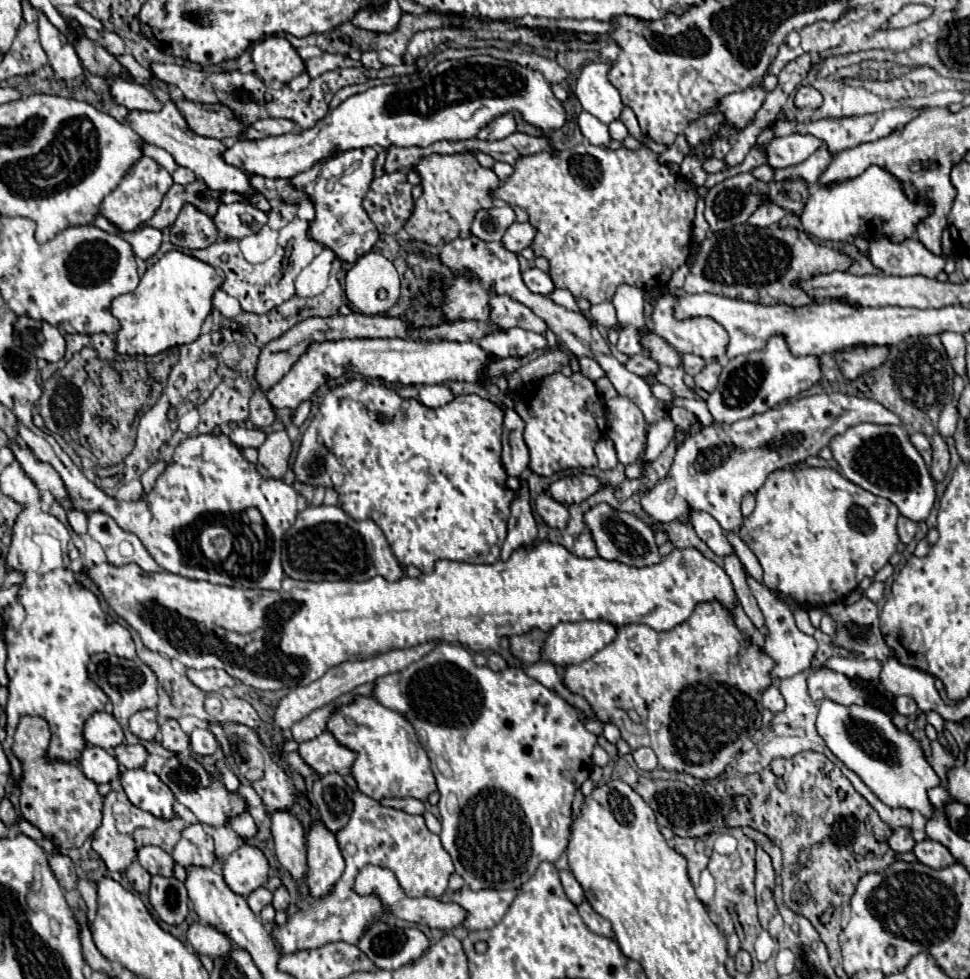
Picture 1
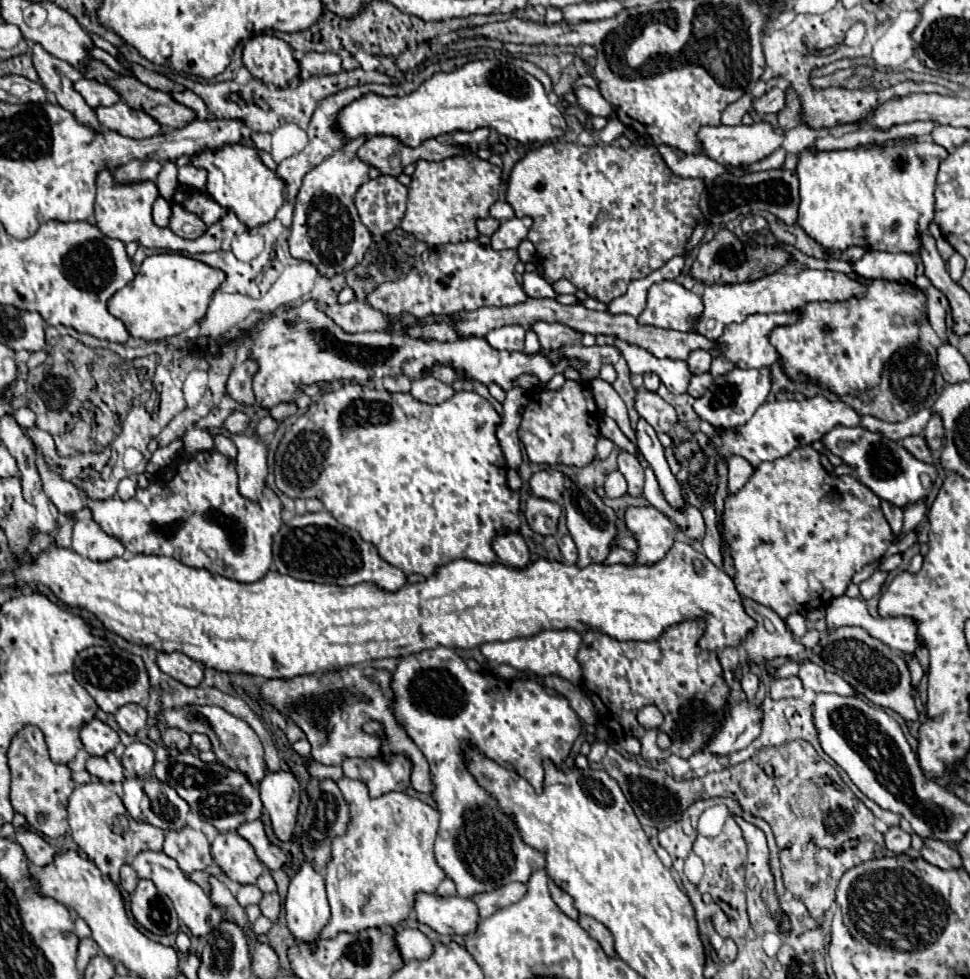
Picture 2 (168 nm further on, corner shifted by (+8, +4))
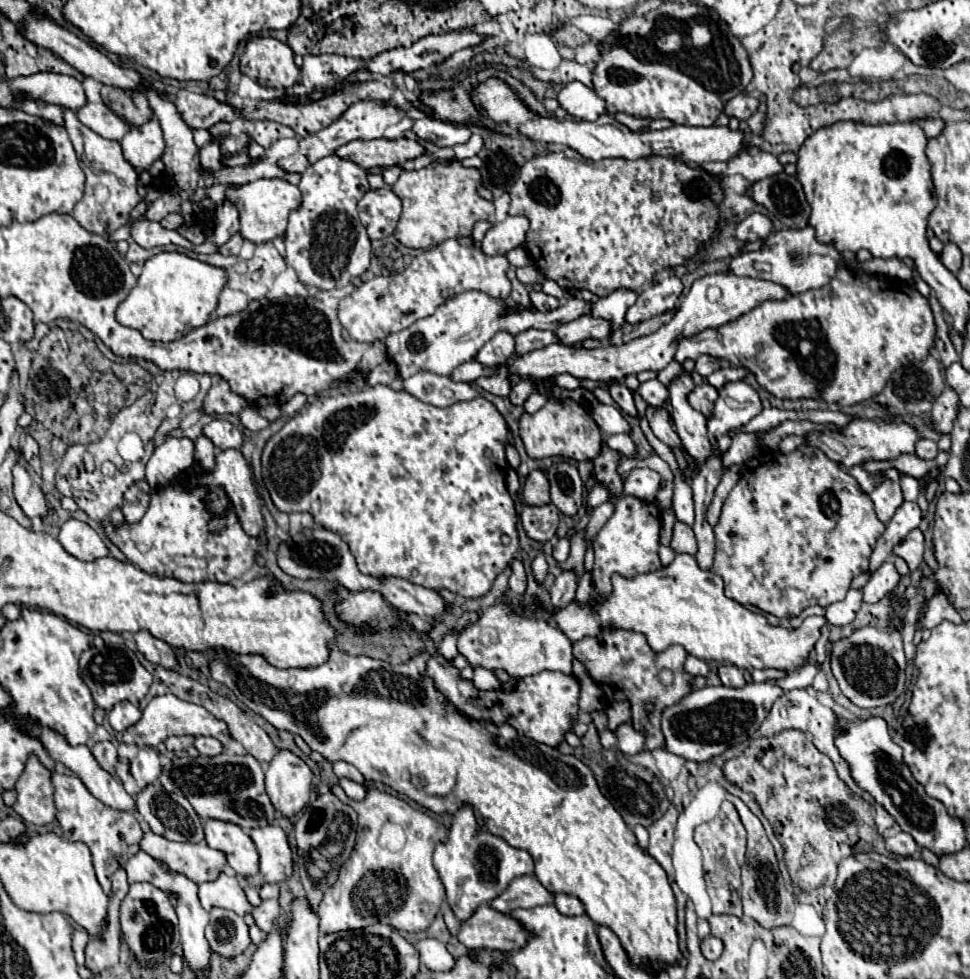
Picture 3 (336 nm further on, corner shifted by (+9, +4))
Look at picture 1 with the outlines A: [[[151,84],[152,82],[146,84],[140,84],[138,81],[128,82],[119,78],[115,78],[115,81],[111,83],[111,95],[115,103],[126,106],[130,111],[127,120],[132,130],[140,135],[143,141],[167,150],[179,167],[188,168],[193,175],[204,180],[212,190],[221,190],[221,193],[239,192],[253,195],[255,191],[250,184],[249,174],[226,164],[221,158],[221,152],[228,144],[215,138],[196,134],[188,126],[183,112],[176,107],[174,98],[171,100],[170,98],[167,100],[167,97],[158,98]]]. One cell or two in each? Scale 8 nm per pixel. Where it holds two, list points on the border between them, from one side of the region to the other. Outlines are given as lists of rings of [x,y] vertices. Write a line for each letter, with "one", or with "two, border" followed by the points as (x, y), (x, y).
A: two, border (164, 98), (162, 101), (163, 105), (157, 111), (130, 111)

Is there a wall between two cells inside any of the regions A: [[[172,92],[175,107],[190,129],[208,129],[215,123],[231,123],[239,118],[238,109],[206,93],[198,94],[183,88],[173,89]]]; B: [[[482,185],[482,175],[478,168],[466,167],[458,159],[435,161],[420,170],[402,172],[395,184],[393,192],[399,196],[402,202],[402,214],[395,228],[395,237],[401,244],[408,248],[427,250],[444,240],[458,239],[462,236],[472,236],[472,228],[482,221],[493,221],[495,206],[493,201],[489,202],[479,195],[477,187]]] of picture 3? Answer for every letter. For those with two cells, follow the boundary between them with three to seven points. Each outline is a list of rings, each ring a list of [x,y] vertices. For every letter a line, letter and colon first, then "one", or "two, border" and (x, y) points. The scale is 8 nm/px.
A: one
B: one

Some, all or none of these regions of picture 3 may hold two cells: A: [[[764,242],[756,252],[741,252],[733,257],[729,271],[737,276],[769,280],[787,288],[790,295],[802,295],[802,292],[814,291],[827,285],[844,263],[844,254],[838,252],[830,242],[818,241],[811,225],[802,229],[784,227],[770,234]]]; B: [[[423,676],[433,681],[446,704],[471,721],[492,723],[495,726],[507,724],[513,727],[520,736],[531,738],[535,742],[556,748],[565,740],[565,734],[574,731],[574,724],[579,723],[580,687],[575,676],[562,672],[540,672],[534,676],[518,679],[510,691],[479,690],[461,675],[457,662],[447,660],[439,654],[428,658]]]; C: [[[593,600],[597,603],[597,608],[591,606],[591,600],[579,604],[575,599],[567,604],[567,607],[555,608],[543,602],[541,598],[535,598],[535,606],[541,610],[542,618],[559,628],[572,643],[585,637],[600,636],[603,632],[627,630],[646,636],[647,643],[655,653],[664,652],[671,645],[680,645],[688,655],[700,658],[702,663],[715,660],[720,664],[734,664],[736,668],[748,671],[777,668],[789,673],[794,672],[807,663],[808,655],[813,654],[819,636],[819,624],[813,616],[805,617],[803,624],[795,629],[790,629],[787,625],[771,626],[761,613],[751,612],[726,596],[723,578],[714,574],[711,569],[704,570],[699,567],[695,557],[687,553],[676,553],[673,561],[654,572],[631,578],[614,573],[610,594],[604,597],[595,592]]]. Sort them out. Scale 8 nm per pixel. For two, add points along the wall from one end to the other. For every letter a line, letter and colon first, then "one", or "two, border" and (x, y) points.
A: one
B: one
C: one

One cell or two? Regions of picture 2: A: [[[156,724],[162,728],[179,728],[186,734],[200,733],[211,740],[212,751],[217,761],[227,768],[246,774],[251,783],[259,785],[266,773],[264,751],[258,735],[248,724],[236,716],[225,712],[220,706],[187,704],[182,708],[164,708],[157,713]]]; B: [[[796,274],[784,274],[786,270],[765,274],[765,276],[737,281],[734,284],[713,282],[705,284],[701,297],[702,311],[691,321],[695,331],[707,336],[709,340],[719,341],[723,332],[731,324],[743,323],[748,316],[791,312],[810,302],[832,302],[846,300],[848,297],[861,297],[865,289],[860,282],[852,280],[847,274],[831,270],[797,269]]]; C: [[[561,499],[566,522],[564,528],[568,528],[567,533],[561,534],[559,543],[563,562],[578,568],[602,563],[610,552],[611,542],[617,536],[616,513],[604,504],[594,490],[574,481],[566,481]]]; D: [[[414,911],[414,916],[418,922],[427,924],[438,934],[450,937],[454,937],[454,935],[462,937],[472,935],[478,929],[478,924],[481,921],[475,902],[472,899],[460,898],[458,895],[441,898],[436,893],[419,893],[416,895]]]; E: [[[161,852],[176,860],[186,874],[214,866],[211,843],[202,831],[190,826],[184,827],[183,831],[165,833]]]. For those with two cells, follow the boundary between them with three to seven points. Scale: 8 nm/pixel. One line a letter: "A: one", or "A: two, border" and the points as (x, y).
A: one
B: one
C: two, border (566, 533), (571, 537), (576, 548), (575, 564)
D: one
E: one

